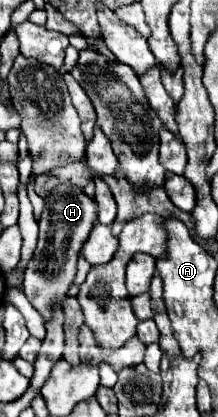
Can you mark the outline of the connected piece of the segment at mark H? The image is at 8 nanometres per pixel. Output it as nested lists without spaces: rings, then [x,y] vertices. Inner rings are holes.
[[[58,184],[52,194],[44,198],[44,202],[44,212],[38,218],[38,246],[24,272],[24,294],[30,304],[48,320],[52,316],[52,306],[62,304],[66,290],[76,276],[78,252],[82,250],[82,244],[88,240],[88,234],[96,222],[96,202],[88,198],[82,188],[72,184]]]

